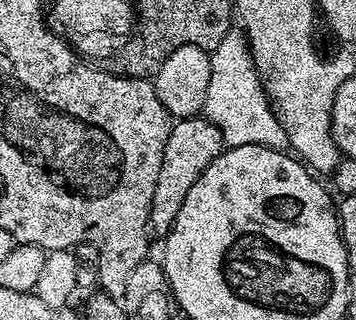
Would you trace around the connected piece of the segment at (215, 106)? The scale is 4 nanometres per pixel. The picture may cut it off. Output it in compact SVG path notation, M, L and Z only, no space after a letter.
M232 29L221 37L221 45L209 52L209 90L205 93L202 114L221 133L227 147L241 145L261 145L274 151L287 151L289 144L285 129L275 116L273 104L267 98L263 80L253 61L247 33L242 29Z

